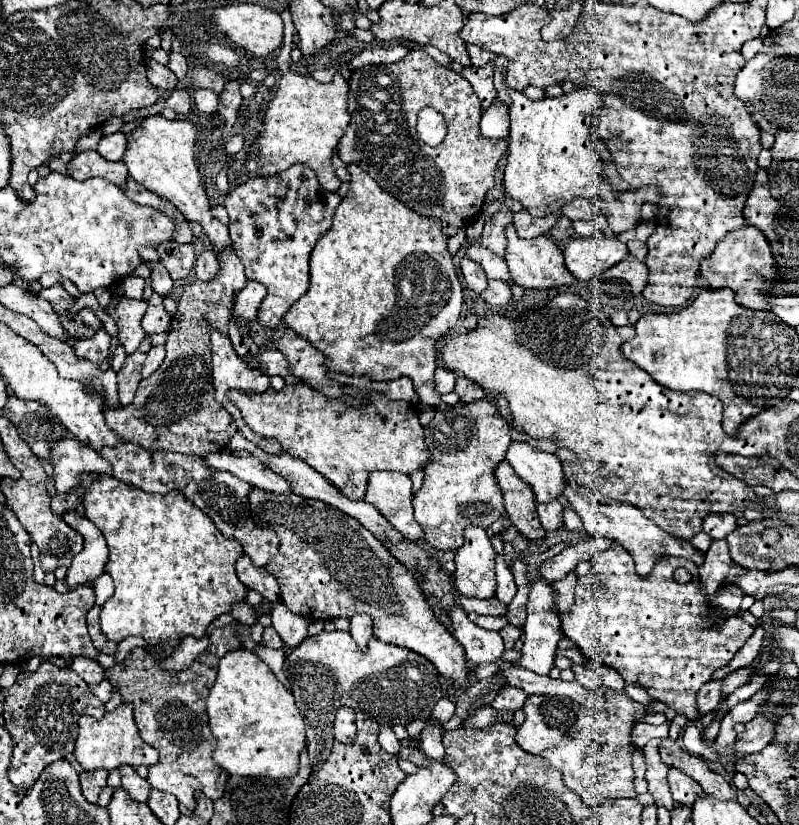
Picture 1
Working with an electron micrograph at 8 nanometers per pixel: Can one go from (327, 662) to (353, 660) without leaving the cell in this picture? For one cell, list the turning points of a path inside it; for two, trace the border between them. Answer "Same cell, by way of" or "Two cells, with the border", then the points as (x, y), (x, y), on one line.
Same cell, by way of (340, 664)

